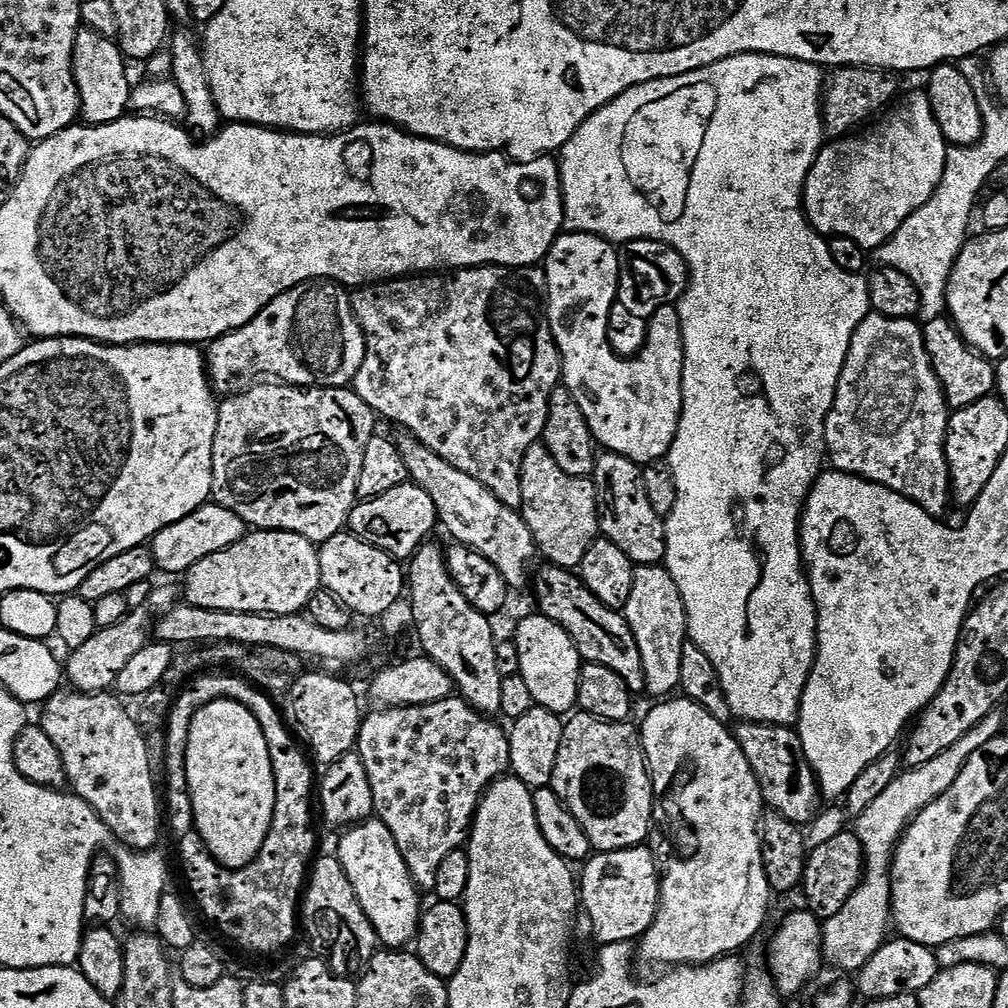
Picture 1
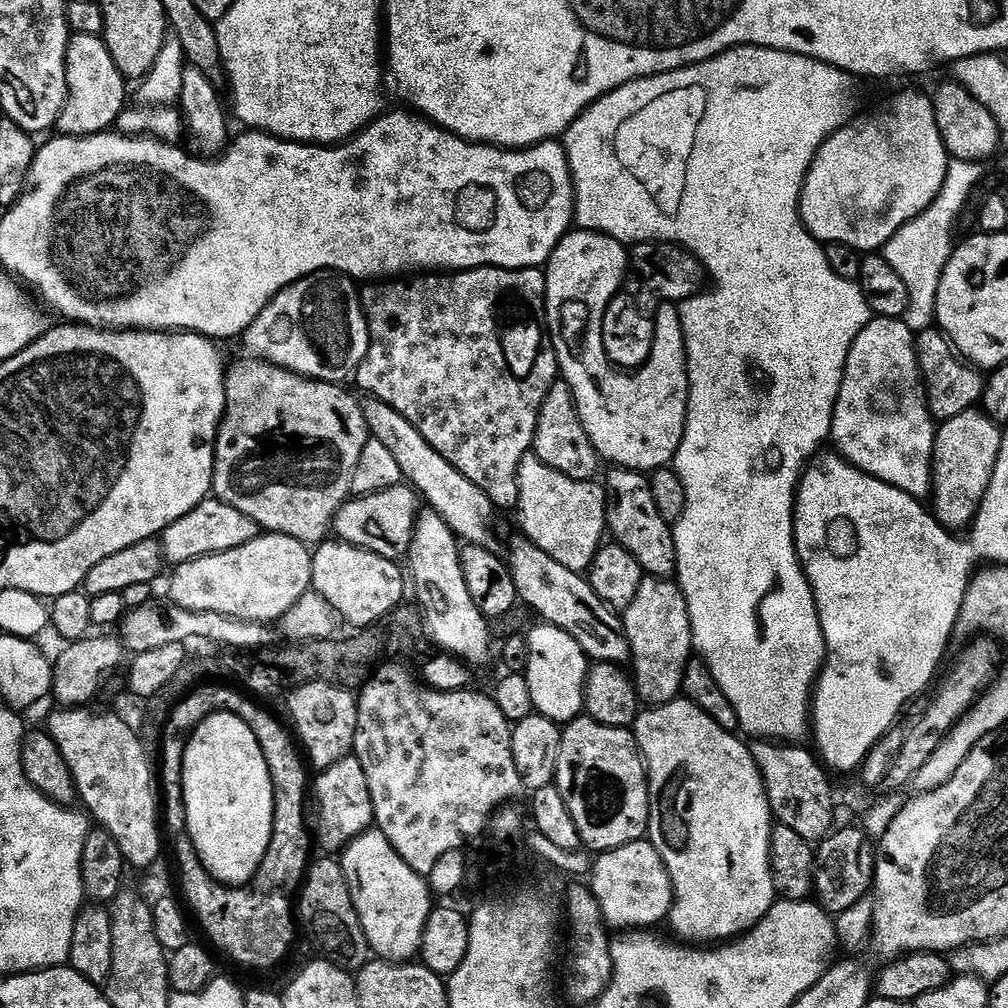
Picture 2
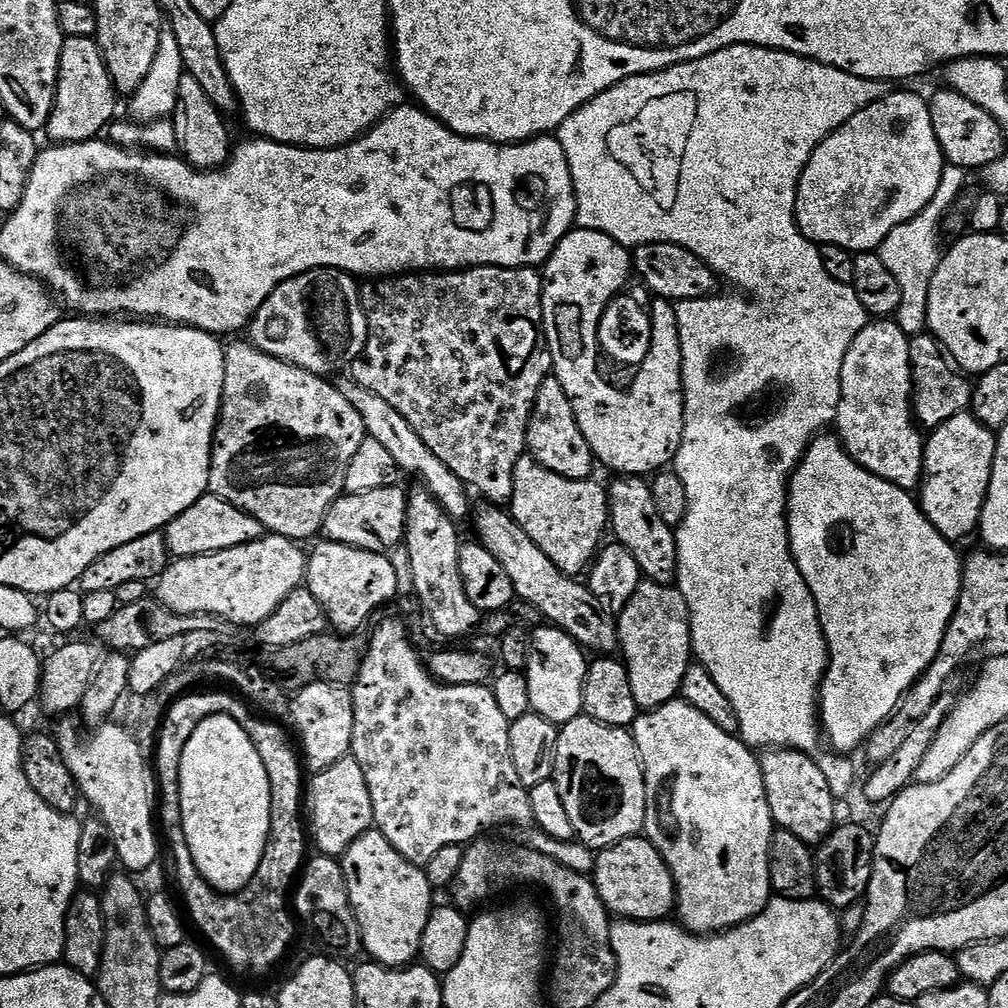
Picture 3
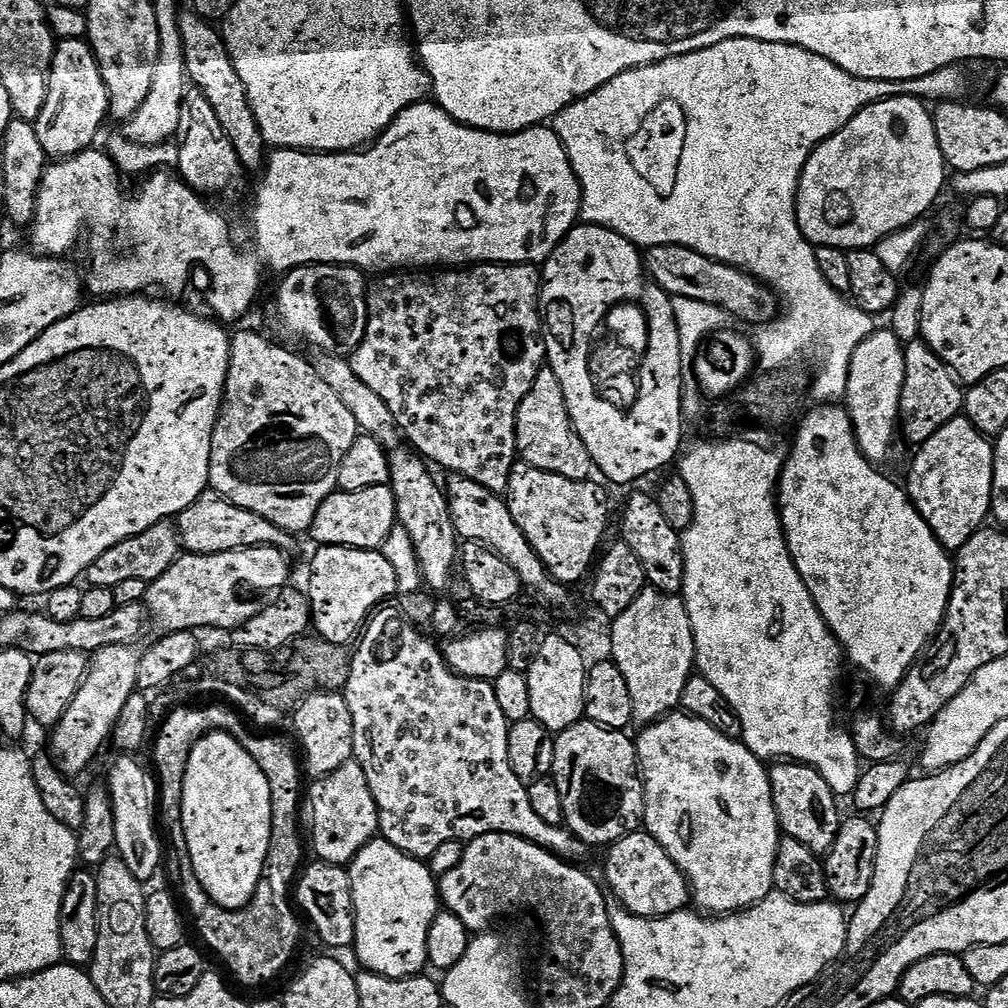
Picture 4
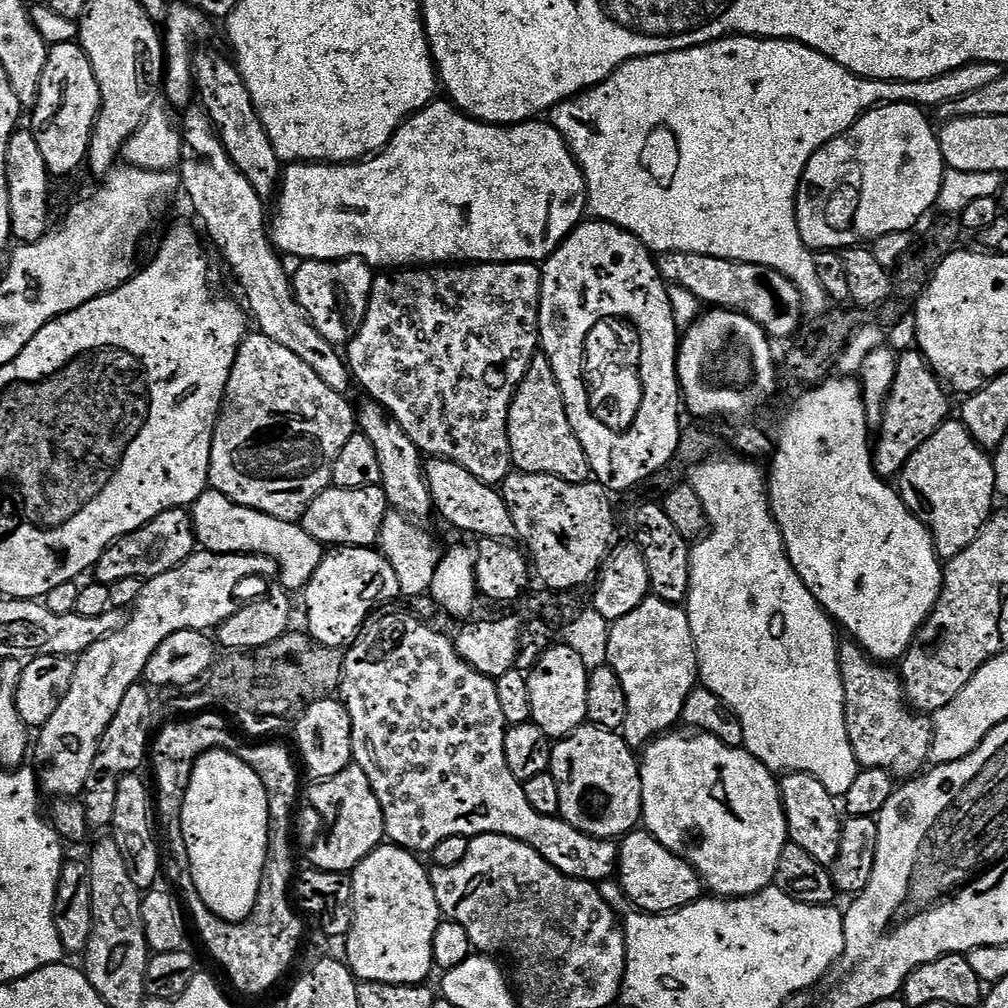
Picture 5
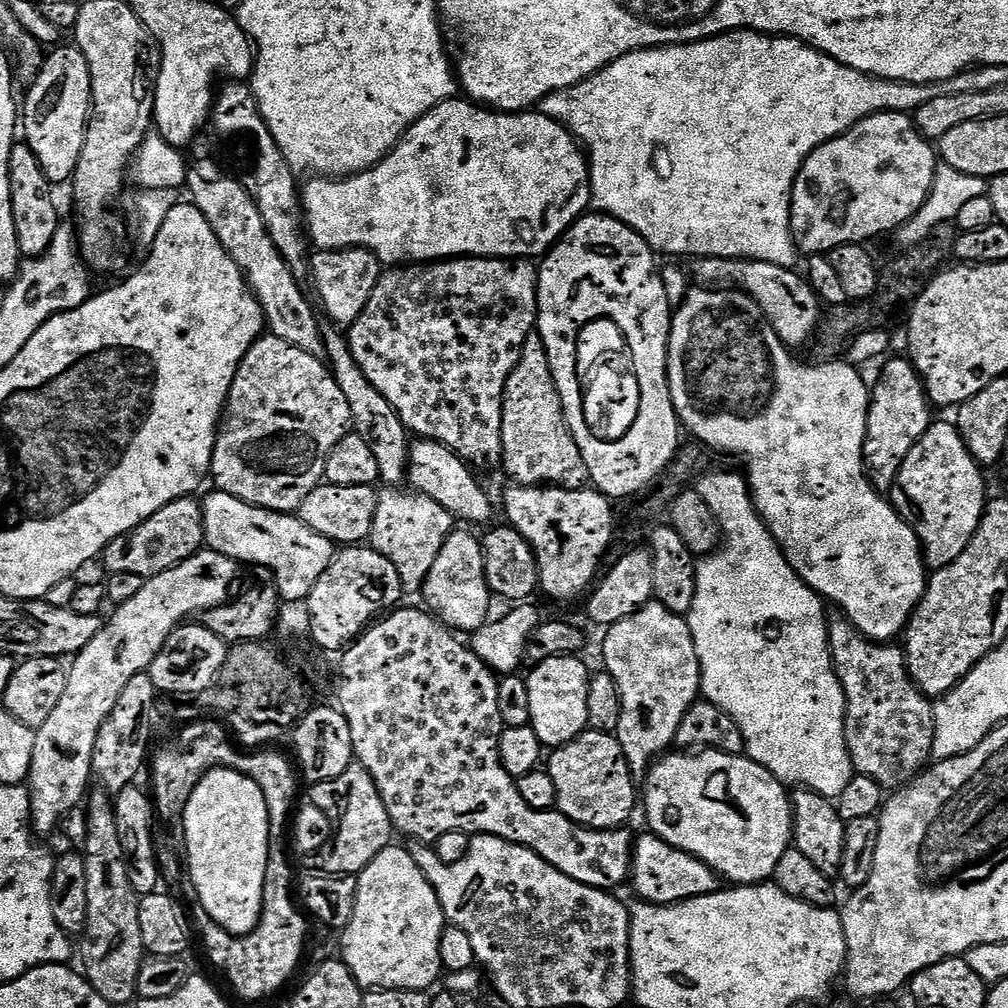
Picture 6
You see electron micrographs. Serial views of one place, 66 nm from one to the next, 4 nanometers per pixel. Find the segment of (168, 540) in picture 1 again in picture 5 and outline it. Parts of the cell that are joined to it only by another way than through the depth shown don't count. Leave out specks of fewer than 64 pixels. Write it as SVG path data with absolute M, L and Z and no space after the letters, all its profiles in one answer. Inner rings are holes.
M205 490L191 505L192 525L196 535L196 543L205 552L217 552L218 554L251 554L254 556L268 556L276 563L278 569L278 580L289 593L299 593L314 578L314 570L322 562L326 551L325 545L319 544L299 523L291 524L278 518L270 518L270 514L262 514L253 508L247 508L236 504L230 498L223 496L221 492Z

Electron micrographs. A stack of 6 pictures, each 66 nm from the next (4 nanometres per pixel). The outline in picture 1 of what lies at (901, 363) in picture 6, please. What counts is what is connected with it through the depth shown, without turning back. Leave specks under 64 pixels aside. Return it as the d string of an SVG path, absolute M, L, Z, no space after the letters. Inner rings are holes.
M951 319L927 321L922 331L932 369L940 379L940 387L944 389L944 400L949 409L965 408L996 392L996 364L987 356L981 356L976 349L969 348Z

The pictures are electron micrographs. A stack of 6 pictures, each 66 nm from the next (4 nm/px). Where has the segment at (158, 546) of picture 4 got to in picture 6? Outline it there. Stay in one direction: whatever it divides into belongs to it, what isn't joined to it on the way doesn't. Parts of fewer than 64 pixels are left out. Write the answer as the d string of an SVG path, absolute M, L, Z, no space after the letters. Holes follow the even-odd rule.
M183 496L181 500L162 506L162 510L146 518L146 522L134 530L111 540L104 547L102 561L105 573L138 574L147 578L160 576L166 570L176 568L204 547L204 510L201 501L192 496Z

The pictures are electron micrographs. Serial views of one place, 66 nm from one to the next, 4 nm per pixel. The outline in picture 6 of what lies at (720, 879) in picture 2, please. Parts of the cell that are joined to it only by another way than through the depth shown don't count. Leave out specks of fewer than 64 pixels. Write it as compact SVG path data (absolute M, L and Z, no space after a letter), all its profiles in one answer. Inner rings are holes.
M700 750L695 754L680 754L684 756L665 755L663 758L657 759L652 767L646 773L646 781L648 780L648 789L642 792L642 812L648 815L648 825L655 836L660 836L666 842L670 842L670 846L674 846L678 850L686 850L686 854L690 854L694 858L698 858L702 862L706 862L706 866L710 866L721 876L729 885L739 886L741 884L762 884L772 880L774 874L774 866L778 866L778 858L782 858L782 854L786 854L786 850L793 843L792 838L792 802L790 792L785 785L781 784L780 779L769 770L763 768L760 764L755 764L749 760L747 755L726 754L725 752L713 752L711 750Z

